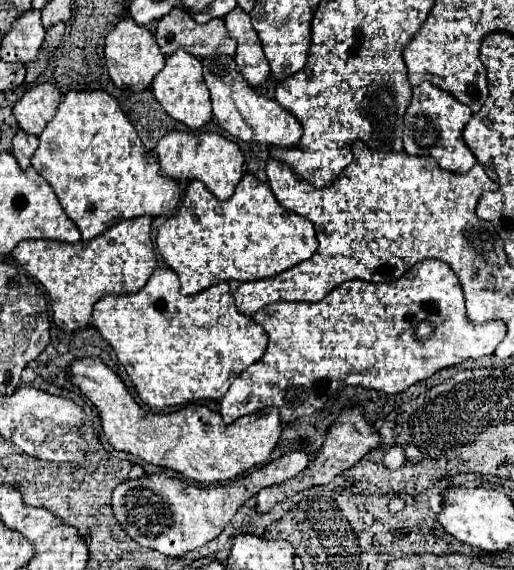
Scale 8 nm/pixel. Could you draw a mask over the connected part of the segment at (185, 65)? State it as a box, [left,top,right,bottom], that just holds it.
[153,51,211,129]

